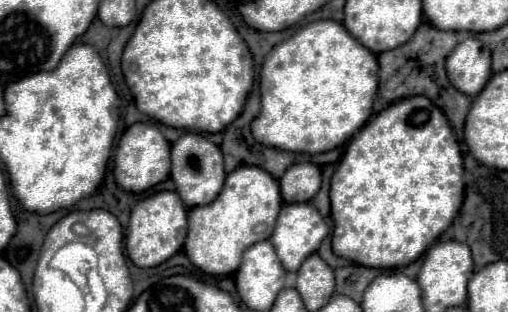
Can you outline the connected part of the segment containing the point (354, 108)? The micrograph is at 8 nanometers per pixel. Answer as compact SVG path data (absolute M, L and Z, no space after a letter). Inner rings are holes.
M317 20L297 29L292 36L277 44L261 66L261 112L251 122L255 140L267 148L279 148L303 154L321 154L347 144L361 130L371 112L377 94L377 56L359 44L341 22Z

